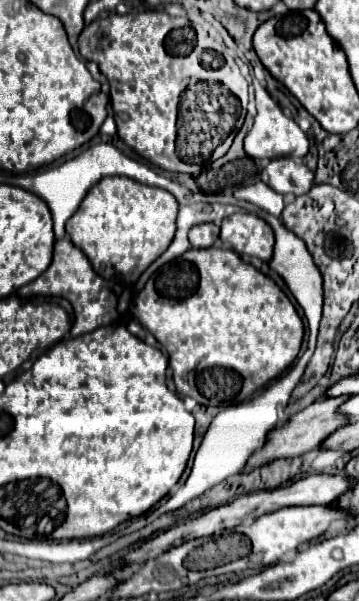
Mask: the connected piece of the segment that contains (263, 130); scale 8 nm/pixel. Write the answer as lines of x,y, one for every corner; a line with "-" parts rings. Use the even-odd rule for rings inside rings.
254,83
254,89
256,89
256,107
258,107
258,115
254,119
254,125
252,129
248,131
246,139
244,139
244,151
250,155
250,157
256,157
256,159
262,159
262,157
268,157
268,159
280,159
280,157
304,157
308,153
308,137
304,135
304,131
296,125
294,119
286,117
282,113
282,109
278,107
278,103
268,95
268,91

